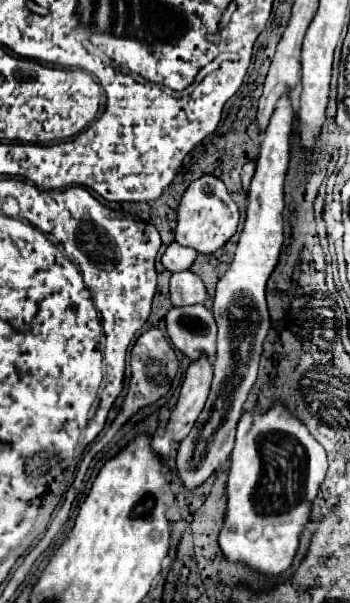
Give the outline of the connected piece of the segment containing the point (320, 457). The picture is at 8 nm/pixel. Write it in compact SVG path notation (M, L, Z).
M275 404L267 414L251 416L243 414L237 426L237 440L231 454L231 472L227 482L227 516L225 528L219 534L219 544L227 560L247 564L259 572L277 576L293 564L293 556L299 546L299 534L309 520L313 498L317 488L325 478L327 454L325 448L309 436L309 430L295 418L287 416L279 404Z

